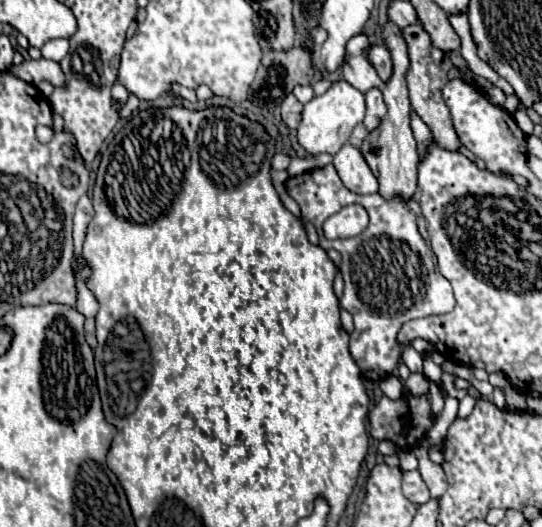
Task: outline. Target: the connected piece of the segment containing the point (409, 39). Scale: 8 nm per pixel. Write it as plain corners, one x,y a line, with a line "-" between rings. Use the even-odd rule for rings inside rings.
408,26
402,30
406,44
408,44
408,54
410,54
410,68
408,68
408,90
410,90
410,102
412,102
412,110
426,122
426,126
432,130
434,142
440,148
446,150
460,150
462,142
454,130
452,118
450,118
450,110
442,98
442,88
446,86
448,78
450,78
450,70
452,70
452,62
450,62
450,54
442,52
438,48
432,46
430,34
422,28
422,26

